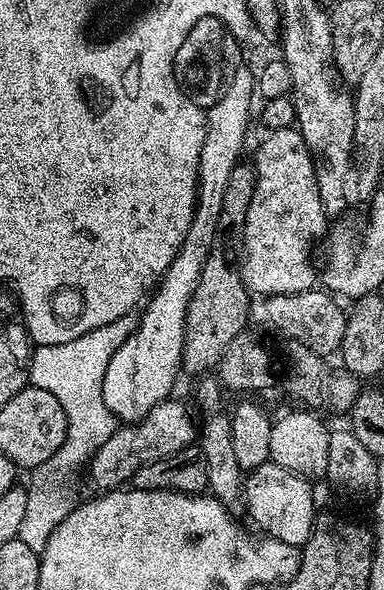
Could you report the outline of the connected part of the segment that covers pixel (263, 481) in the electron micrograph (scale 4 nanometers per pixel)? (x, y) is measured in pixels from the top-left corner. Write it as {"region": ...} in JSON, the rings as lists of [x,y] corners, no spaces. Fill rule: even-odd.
{"region":[[[268,460],[265,464],[248,470],[245,477],[245,496],[243,509],[262,530],[264,536],[274,537],[288,545],[304,546],[305,540],[313,533],[315,508],[313,509],[313,489],[306,478],[295,475],[275,462]]]}

